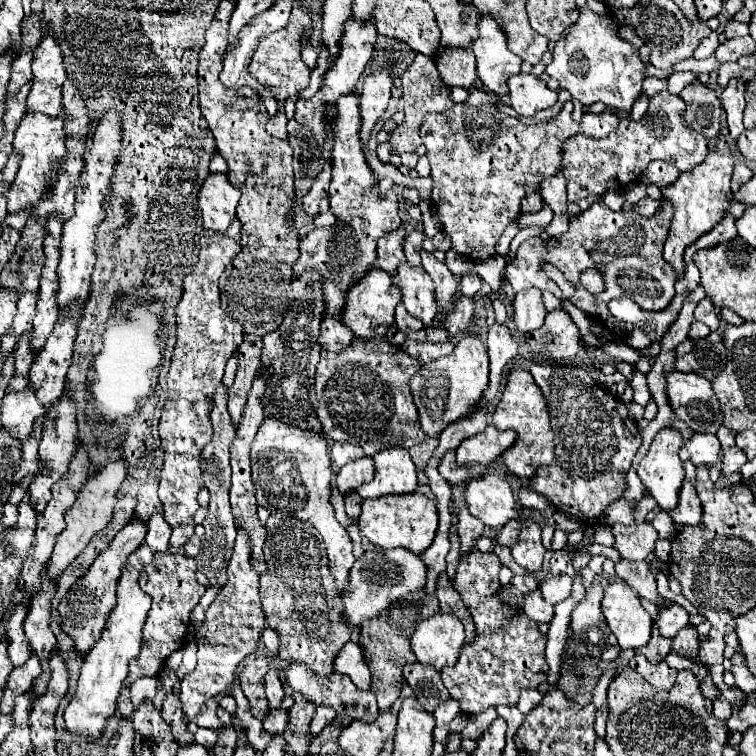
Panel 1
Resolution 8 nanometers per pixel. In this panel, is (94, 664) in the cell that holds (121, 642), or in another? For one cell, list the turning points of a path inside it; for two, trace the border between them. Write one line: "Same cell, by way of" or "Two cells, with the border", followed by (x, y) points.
Same cell, by way of (95, 662)

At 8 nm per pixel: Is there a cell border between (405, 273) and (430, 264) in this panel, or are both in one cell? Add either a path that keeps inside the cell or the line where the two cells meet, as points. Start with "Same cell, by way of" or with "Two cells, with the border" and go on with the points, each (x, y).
Two cells, with the border (421, 265), (434, 282), (435, 300), (438, 306), (430, 326)

